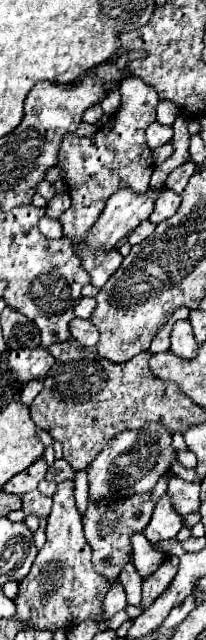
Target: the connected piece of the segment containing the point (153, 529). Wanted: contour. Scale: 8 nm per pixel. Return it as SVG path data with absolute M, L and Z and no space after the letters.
M164 493L164 497L156 503L152 521L144 529L144 535L152 545L156 545L160 541L174 539L182 527L184 527L184 519L180 517L180 513L176 513L168 493Z

